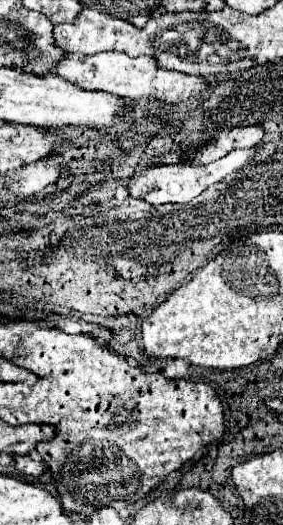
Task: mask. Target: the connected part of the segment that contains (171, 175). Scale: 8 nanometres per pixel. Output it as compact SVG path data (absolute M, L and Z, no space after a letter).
M256 147L245 148L245 150L233 150L227 156L205 164L205 166L157 166L157 168L149 168L139 176L133 176L127 180L127 190L133 198L141 198L149 204L165 204L165 202L177 202L177 204L185 204L189 200L193 200L195 196L199 196L207 186L227 178L233 172L239 172L247 162L251 162L257 156Z

